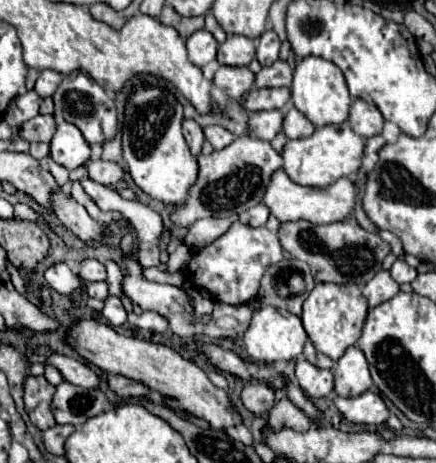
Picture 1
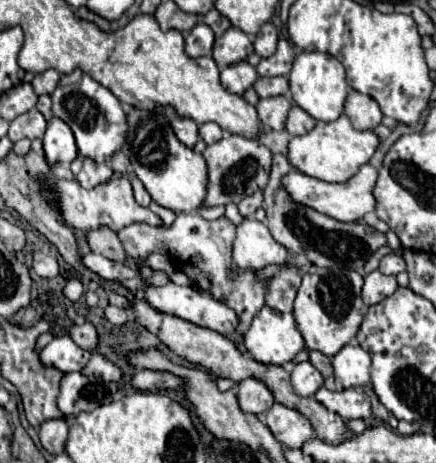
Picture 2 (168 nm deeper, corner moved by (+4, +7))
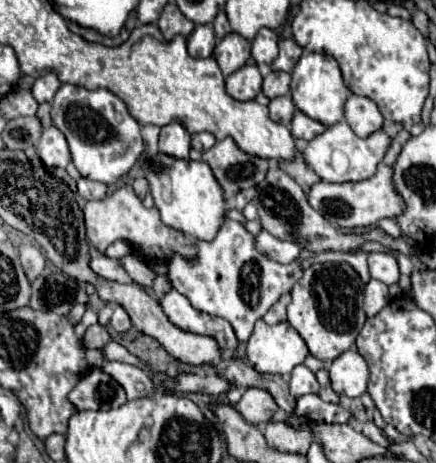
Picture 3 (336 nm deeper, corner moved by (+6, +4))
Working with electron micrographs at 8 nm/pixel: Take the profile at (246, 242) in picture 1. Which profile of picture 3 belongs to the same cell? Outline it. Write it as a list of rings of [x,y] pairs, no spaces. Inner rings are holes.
[[[265,229],[257,235],[257,249],[265,255],[269,255],[271,259],[279,261],[279,263],[291,263],[299,257],[301,253],[301,245],[295,241],[283,241],[273,237],[271,233],[267,233]]]

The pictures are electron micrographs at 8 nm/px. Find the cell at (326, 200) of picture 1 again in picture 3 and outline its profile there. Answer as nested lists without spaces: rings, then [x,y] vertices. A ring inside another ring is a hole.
[[[385,163],[377,167],[377,175],[359,183],[317,183],[307,193],[309,205],[319,211],[329,223],[335,223],[341,229],[369,227],[385,217],[397,217],[405,211],[403,197],[395,191],[393,185],[393,169]]]

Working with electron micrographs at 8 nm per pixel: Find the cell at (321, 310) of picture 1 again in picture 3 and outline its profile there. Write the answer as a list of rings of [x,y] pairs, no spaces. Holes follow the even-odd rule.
[[[313,263],[303,277],[295,283],[293,291],[291,291],[291,303],[287,307],[287,321],[289,325],[303,337],[303,341],[309,347],[309,353],[317,359],[323,359],[327,363],[331,363],[333,359],[337,359],[341,353],[345,353],[347,349],[351,349],[355,345],[355,339],[365,323],[365,311],[363,311],[363,281],[359,277],[359,273],[349,265],[349,263]]]

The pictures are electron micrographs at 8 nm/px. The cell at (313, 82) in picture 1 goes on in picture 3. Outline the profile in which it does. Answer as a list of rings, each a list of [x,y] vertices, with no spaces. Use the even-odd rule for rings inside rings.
[[[303,53],[297,61],[297,67],[293,69],[293,81],[291,81],[291,93],[293,103],[299,111],[303,111],[307,117],[323,123],[325,127],[331,127],[343,119],[343,105],[351,91],[343,83],[339,63],[331,55],[321,53]]]

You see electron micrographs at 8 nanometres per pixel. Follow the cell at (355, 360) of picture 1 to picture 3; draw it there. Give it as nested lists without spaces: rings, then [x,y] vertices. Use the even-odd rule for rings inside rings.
[[[357,351],[341,353],[329,367],[329,379],[335,393],[345,395],[349,399],[361,397],[367,391],[369,367],[365,359]]]

